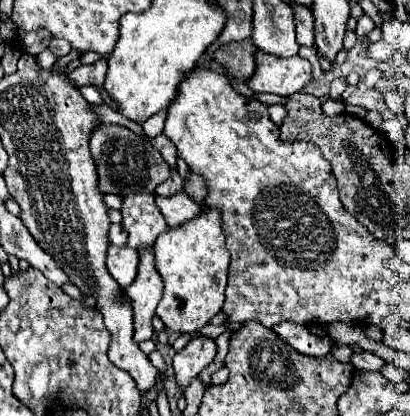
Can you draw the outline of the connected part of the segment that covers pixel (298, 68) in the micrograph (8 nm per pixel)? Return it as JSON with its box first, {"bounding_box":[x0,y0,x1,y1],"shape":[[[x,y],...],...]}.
{"bounding_box":[247,50,311,96],"shape":[[[257,50],[255,74],[247,82],[253,92],[271,92],[291,96],[311,82],[311,64],[301,56],[277,58]]]}

